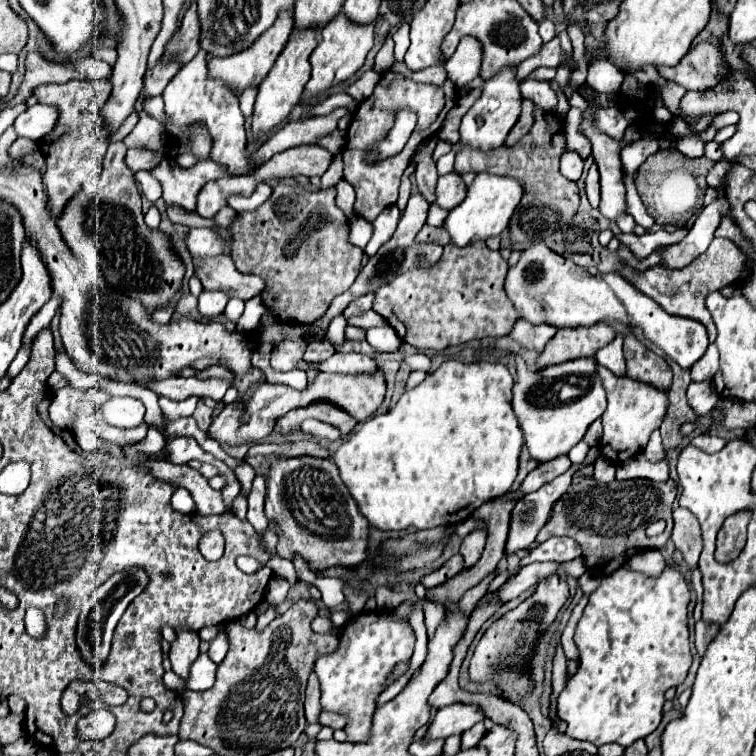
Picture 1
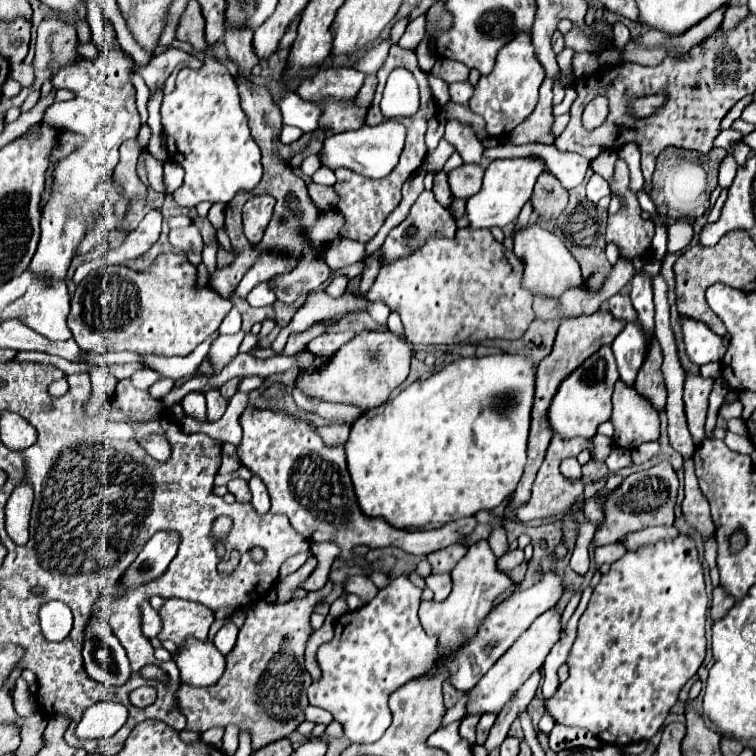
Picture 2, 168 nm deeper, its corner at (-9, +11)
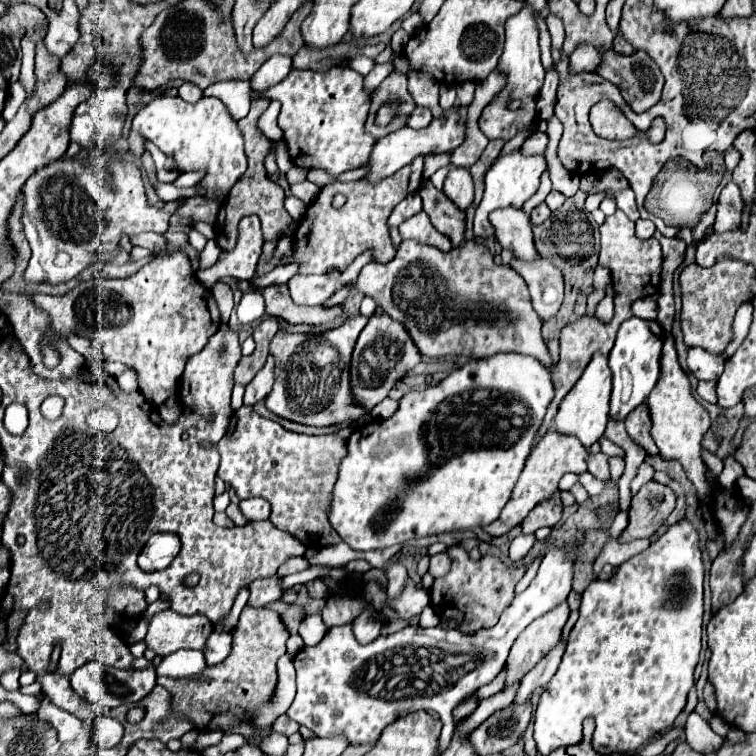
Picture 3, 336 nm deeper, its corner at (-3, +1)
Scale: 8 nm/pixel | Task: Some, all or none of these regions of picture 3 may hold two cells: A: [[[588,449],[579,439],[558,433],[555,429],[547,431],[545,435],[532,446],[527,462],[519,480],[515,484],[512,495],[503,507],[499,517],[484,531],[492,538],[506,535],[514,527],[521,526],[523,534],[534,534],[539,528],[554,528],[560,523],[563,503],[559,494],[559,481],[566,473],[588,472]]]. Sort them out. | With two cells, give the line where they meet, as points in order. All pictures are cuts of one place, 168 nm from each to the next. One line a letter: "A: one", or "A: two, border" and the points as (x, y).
A: two, border (558, 493), (555, 493), (546, 501), (539, 502), (520, 525)

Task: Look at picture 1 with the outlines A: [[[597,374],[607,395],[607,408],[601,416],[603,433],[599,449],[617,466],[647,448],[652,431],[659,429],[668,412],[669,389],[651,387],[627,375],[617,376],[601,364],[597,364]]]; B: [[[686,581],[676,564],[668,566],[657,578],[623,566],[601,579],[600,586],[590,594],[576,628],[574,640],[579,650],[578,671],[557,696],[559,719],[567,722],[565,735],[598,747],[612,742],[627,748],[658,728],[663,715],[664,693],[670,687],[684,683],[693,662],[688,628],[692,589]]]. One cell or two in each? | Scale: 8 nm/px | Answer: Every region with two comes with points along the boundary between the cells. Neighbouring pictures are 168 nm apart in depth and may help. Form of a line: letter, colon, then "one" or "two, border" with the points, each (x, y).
A: one
B: one

